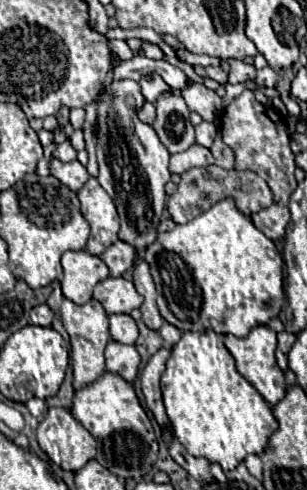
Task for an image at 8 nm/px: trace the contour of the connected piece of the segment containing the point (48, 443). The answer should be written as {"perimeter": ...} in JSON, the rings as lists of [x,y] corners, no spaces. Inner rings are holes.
{"perimeter":[[[53,407],[37,427],[37,441],[47,457],[65,471],[79,471],[81,467],[85,467],[87,461],[95,457],[95,439],[79,421],[73,419],[69,409]]]}

